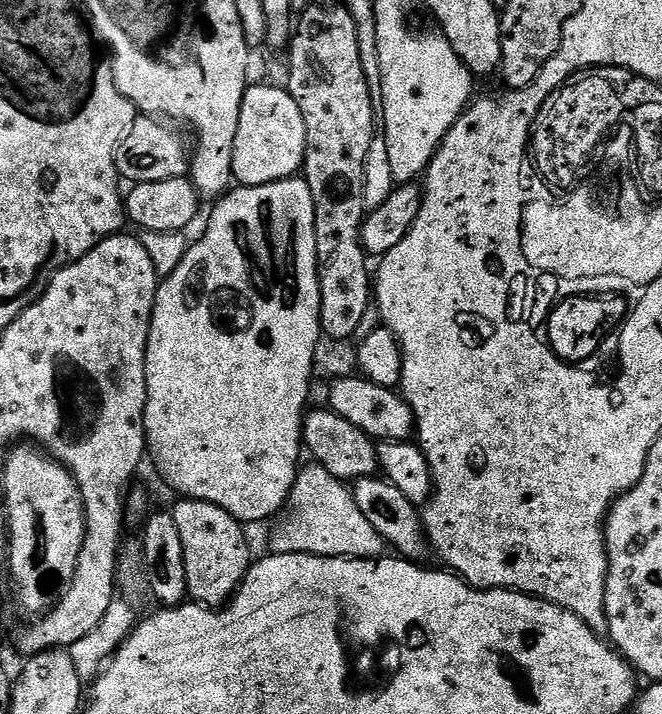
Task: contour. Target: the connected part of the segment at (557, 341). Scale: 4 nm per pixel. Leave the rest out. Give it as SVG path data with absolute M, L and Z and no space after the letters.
M578 294L573 299L564 300L563 305L553 308L545 330L546 342L552 352L560 360L570 366L584 364L590 359L601 346L608 333L613 332L624 322L630 311L630 304L620 296L598 296L590 298L584 294Z

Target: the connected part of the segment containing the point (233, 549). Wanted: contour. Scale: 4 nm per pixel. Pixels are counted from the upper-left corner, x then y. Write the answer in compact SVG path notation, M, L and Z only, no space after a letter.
M183 498L177 499L175 502L177 503L176 508L171 509L171 514L178 526L178 534L182 534L182 554L186 558L188 595L195 603L202 604L206 608L217 609L227 604L235 596L236 589L240 587L250 567L248 540L244 537L243 532L245 529L242 527L241 521L235 520L226 510L222 510L210 502Z

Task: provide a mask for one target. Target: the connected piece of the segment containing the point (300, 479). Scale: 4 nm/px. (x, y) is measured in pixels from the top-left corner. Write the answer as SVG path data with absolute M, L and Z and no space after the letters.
M315 462L305 463L297 471L286 511L275 521L276 529L268 540L272 547L269 549L275 554L301 552L311 556L344 556L347 560L379 557L383 553L380 551L385 551L386 545L378 530L374 530L374 526L370 526L364 516L354 514L351 499L336 500L336 488L338 481L334 474L330 474L330 470L326 470L326 466Z

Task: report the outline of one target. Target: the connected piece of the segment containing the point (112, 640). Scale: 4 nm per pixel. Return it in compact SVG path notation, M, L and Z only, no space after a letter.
M132 546L129 552L127 549L126 555L121 559L118 569L118 584L123 595L124 592L128 595L128 600L117 598L110 606L110 610L106 610L106 614L103 616L102 622L98 622L97 628L90 630L90 634L86 634L86 638L74 642L74 646L67 649L70 658L73 659L74 666L77 667L80 679L84 682L95 681L105 667L106 661L120 649L124 639L128 637L129 632L138 623L136 604L142 603L148 596L148 583L144 577L144 567L140 561L139 547Z

